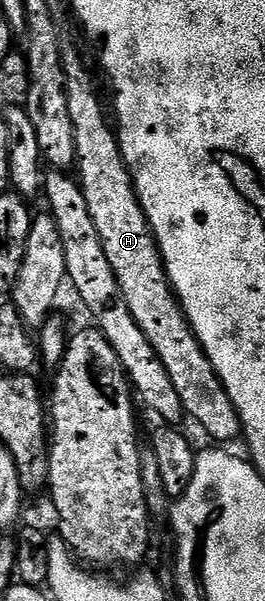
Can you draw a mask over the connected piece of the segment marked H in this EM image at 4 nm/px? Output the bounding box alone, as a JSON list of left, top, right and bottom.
[61,38,242,446]

